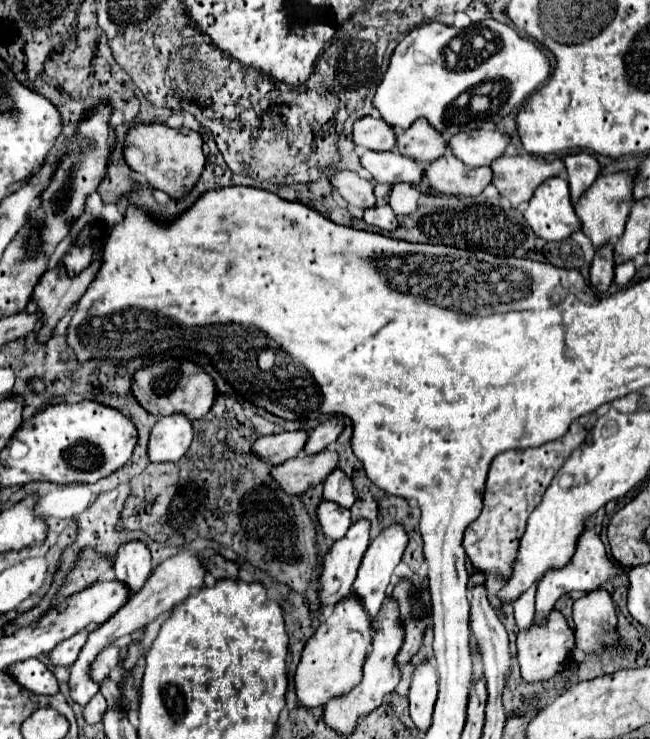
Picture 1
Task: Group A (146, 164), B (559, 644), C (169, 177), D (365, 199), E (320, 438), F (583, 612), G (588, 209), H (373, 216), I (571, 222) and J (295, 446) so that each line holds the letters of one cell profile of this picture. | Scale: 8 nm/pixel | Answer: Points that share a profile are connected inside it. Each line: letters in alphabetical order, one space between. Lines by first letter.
A C
B
D
E
F
G
H
I
J

